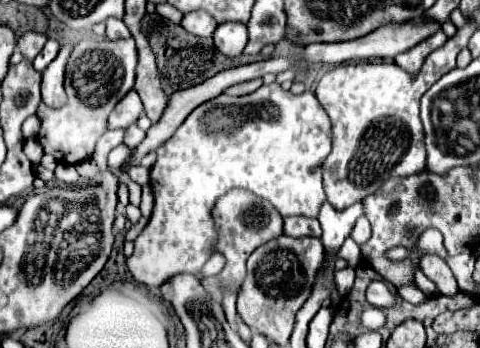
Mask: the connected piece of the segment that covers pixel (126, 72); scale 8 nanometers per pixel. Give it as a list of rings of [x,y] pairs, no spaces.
[[[84,39],[78,41],[70,53],[66,65],[66,93],[68,103],[62,109],[38,107],[38,117],[42,121],[38,141],[44,153],[54,155],[62,163],[80,163],[94,153],[98,137],[106,131],[106,119],[114,105],[132,89],[136,69],[136,45],[134,39]]]

